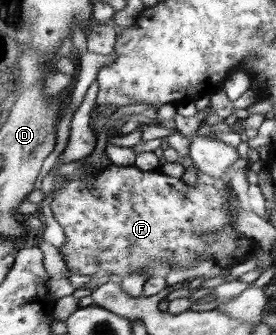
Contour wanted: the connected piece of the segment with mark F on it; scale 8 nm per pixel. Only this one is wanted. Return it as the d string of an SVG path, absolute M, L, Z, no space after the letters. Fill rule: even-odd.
M107 159L97 170L87 170L71 176L56 176L56 183L63 183L51 201L53 217L65 233L65 245L59 249L71 274L95 275L99 271L109 273L120 280L134 271L142 271L148 277L165 273L176 265L201 267L212 263L217 268L231 269L246 258L253 257L255 242L237 233L229 216L229 187L209 175L197 171L197 183L189 187L181 178L169 177L159 170L140 171L134 166L119 166ZM91 183L93 189L89 189Z

